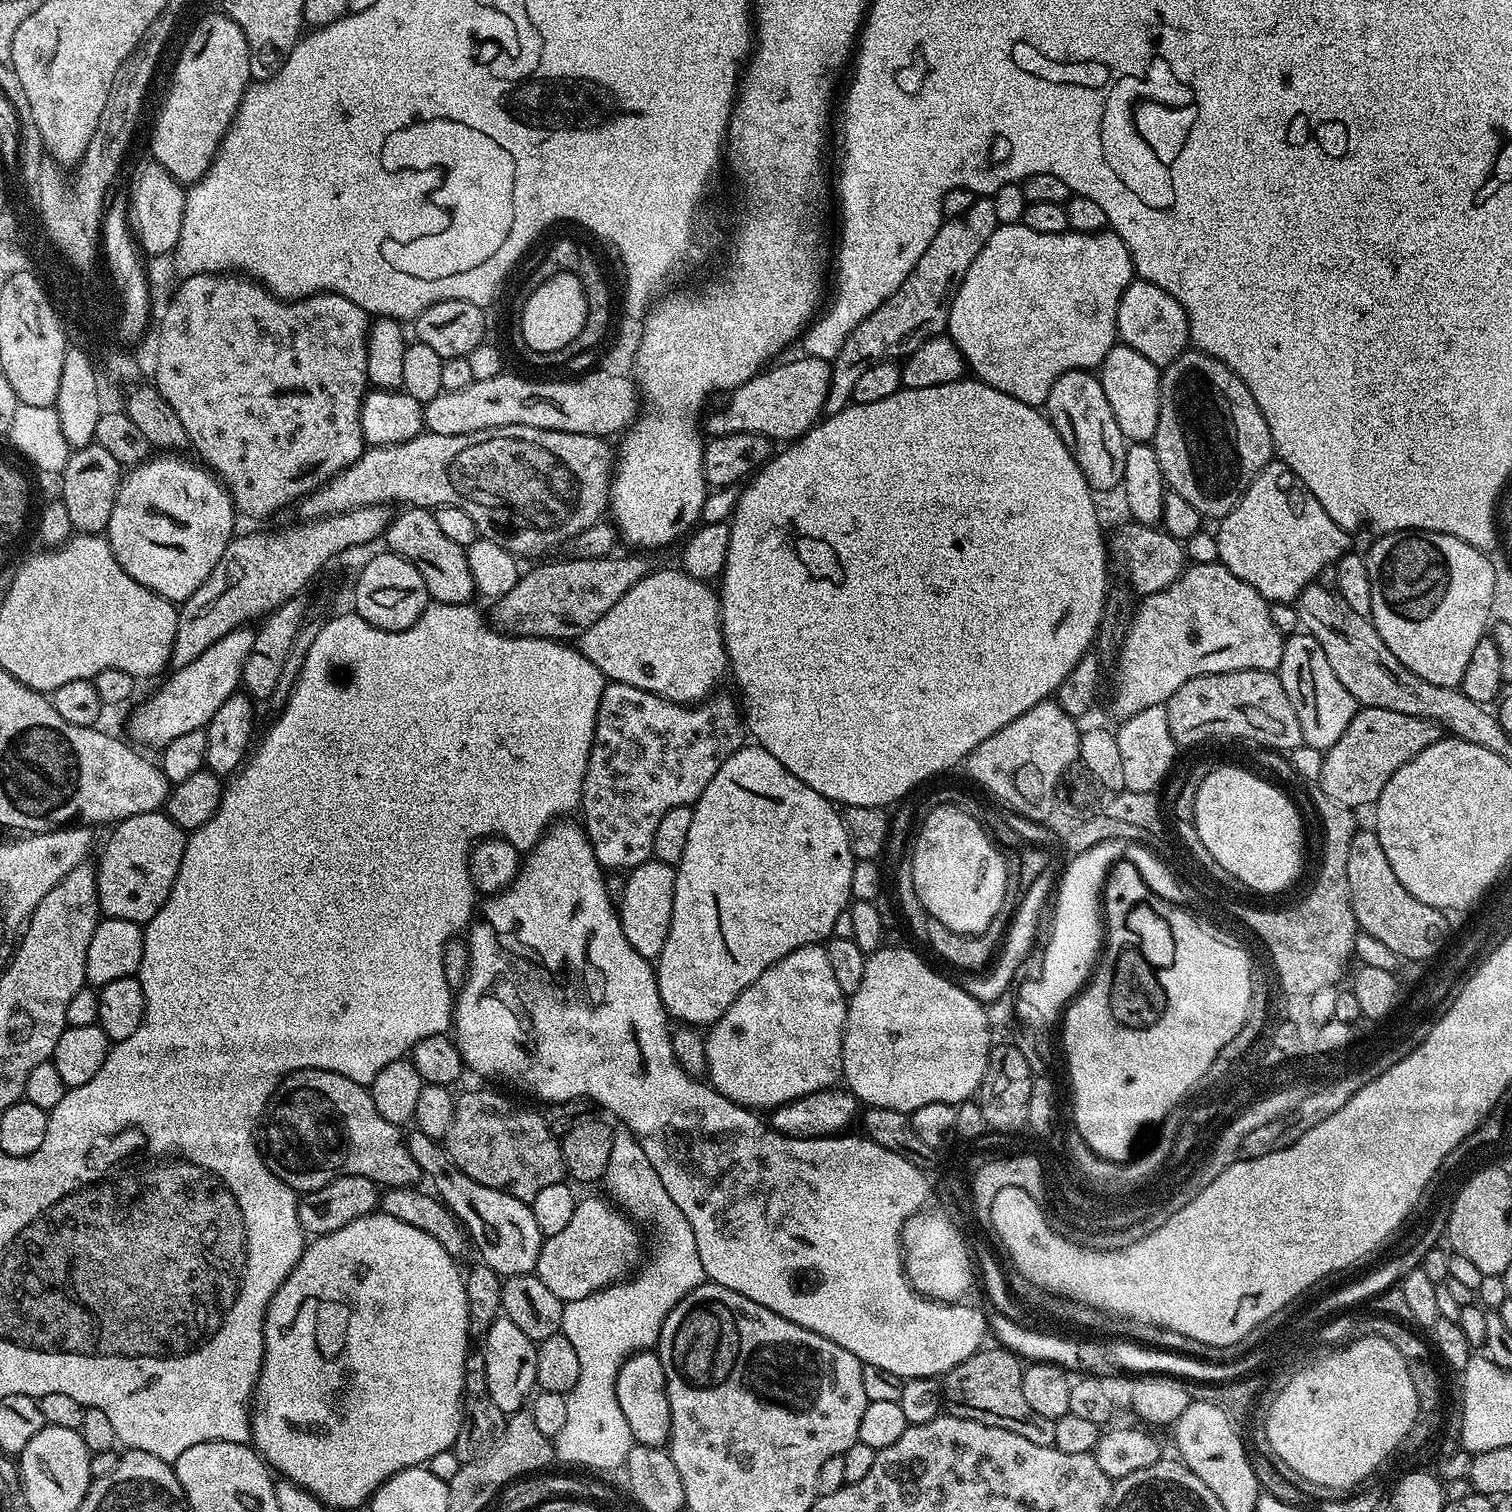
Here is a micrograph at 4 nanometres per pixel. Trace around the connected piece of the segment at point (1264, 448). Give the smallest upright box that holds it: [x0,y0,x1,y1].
[1150,350,1274,518]

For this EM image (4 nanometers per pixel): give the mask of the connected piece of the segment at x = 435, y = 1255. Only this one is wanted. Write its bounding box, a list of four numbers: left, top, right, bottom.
[250,1210,470,1509]

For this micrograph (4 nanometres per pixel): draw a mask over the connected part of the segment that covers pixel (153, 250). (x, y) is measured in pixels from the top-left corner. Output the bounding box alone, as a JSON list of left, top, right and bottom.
[127,159,186,256]

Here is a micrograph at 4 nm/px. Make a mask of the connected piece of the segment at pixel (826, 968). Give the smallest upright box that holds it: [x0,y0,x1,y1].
[704,944,848,1110]

